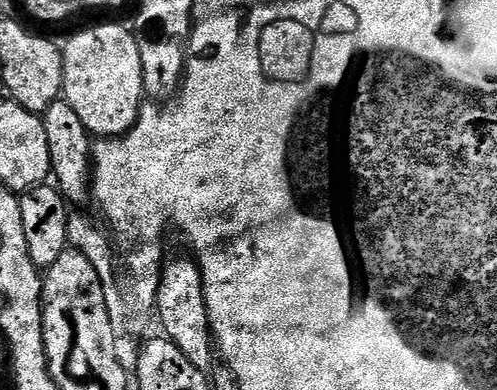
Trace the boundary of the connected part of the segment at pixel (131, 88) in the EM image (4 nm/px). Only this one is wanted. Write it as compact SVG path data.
M96 25L76 33L65 45L63 100L82 119L93 138L120 137L129 133L146 104L142 55L131 28Z

